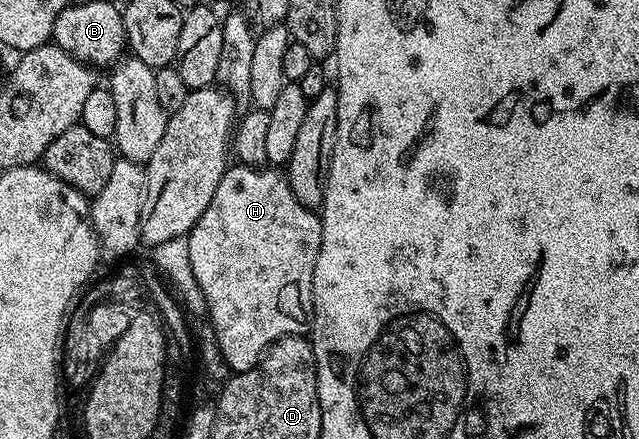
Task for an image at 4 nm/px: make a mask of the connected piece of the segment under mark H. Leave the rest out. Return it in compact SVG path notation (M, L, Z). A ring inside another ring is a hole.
M233 163L224 169L222 182L206 206L206 214L198 218L187 238L190 267L205 296L206 320L216 336L218 350L233 373L253 368L268 347L287 336L303 336L312 323L312 291L314 266L322 246L322 219L313 209L302 206L290 190L283 171L272 166L251 168Z

